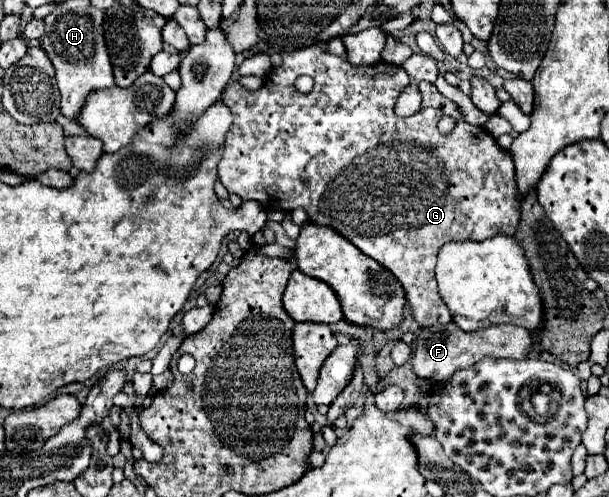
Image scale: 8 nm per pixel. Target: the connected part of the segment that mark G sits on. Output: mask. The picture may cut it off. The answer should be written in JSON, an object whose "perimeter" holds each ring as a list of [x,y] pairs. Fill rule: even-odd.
{"perimeter":[[[317,43],[317,47],[305,47],[303,51],[283,53],[283,65],[275,67],[269,73],[267,81],[263,83],[263,87],[259,91],[247,91],[237,81],[229,83],[227,89],[223,91],[221,101],[231,109],[233,125],[231,125],[229,133],[225,135],[223,157],[219,161],[219,179],[227,187],[229,193],[237,193],[241,199],[255,199],[265,209],[293,211],[297,207],[303,207],[307,211],[311,223],[333,227],[337,233],[341,233],[345,239],[349,239],[355,247],[359,247],[365,255],[373,257],[387,271],[391,271],[399,279],[399,283],[401,283],[401,279],[405,279],[405,283],[401,283],[401,285],[405,289],[405,299],[407,299],[407,305],[409,305],[415,321],[421,327],[431,327],[431,325],[437,325],[437,323],[449,323],[451,321],[451,313],[449,313],[447,305],[443,303],[443,299],[439,297],[437,281],[435,281],[435,263],[437,263],[437,251],[441,249],[441,245],[445,245],[449,241],[485,241],[485,239],[495,237],[495,235],[513,235],[517,231],[521,213],[519,213],[519,205],[517,205],[517,199],[515,199],[517,183],[515,183],[515,169],[513,169],[511,155],[497,145],[495,137],[489,135],[489,131],[485,127],[469,125],[463,119],[461,109],[453,101],[443,97],[435,89],[433,83],[421,83],[419,85],[419,93],[421,93],[423,101],[421,101],[421,109],[415,115],[397,117],[395,115],[395,101],[397,101],[397,97],[403,93],[403,89],[407,85],[409,85],[409,77],[405,75],[403,67],[389,65],[389,63],[377,63],[377,65],[371,65],[371,67],[353,67],[345,59],[325,53],[325,43]],[[299,75],[313,77],[315,85],[313,85],[311,93],[299,93],[295,89],[295,79]],[[443,115],[449,115],[449,117],[455,119],[455,129],[449,135],[441,135],[437,131],[437,121]]]}

